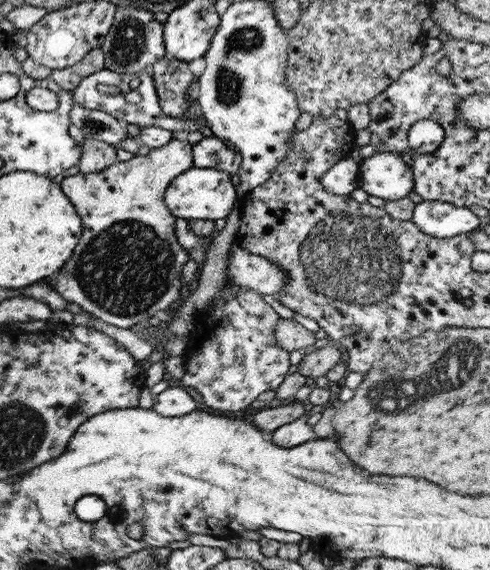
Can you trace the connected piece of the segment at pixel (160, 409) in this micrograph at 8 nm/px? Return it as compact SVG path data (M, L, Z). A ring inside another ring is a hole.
M170 384L153 397L151 408L162 417L176 417L196 409L196 402L178 385Z

